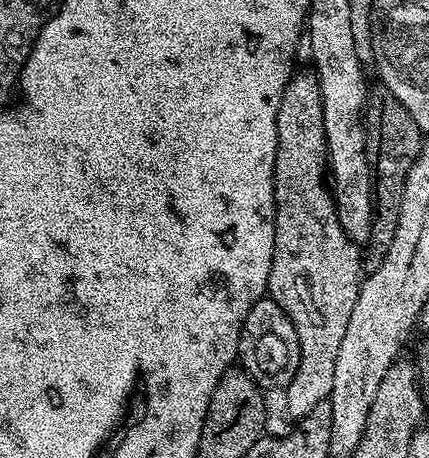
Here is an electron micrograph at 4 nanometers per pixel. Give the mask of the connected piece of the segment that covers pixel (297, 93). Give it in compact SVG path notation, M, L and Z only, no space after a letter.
M311 70L293 74L292 80L286 85L282 105L278 109L278 149L276 150L276 160L274 161L274 197L276 198L276 236L274 237L274 257L270 265L268 274L267 294L273 299L278 306L290 317L294 329L298 333L300 342L300 360L298 361L298 373L284 388L286 401L290 408L290 417L294 421L304 419L314 409L314 405L325 402L334 389L334 364L338 361L338 349L342 345L342 337L346 333L346 324L350 322L350 312L354 309L354 301L358 301L358 293L362 282L360 267L362 271L362 251L353 239L345 233L342 225L338 221L336 212L336 200L332 198L330 183L326 176L329 174L328 169L328 145L326 143L326 133L322 123L322 91L319 89L319 78Z

